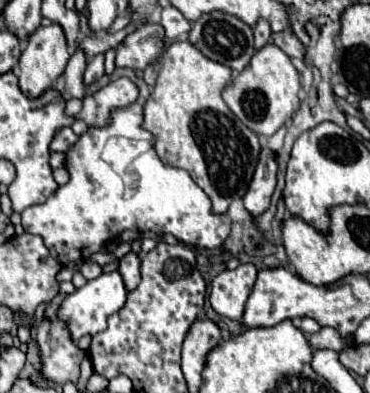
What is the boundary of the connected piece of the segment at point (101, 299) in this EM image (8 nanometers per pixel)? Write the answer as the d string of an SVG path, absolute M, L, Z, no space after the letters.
M119 271L101 273L97 279L87 281L85 287L77 289L75 293L67 295L59 309L59 319L63 319L69 325L73 341L79 341L83 335L97 335L99 331L107 329L107 317L117 313L127 299L127 289L123 283L123 277Z

